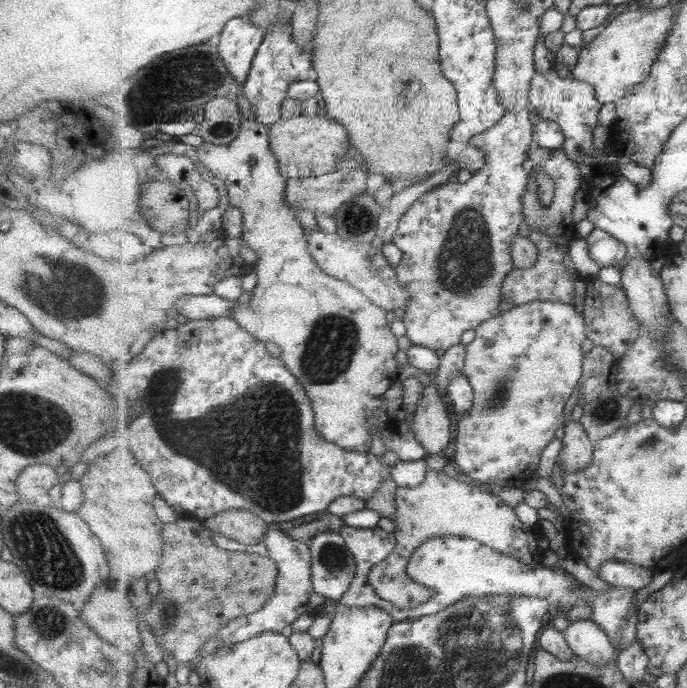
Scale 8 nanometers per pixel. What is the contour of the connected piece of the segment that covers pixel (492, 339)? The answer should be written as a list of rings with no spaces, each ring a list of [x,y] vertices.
[[[535,301],[485,321],[474,332],[474,339],[467,345],[464,374],[474,389],[475,403],[458,421],[454,465],[481,483],[521,488],[537,475],[541,454],[556,439],[557,430],[565,428],[567,400],[584,376],[583,342],[587,340],[587,323],[575,304]]]

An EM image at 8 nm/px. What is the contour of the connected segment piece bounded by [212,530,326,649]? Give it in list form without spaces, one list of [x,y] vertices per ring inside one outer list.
[[[269,530],[259,544],[247,546],[238,541],[233,542],[222,534],[212,533],[212,536],[213,540],[220,547],[225,545],[231,551],[245,550],[247,553],[257,553],[261,556],[272,558],[280,569],[277,577],[277,587],[275,587],[275,595],[265,603],[263,609],[254,612],[252,615],[243,615],[239,619],[227,623],[225,627],[221,627],[213,635],[213,640],[221,642],[218,649],[255,638],[265,631],[282,633],[299,616],[308,614],[311,618],[316,618],[325,610],[323,604],[325,604],[326,598],[315,590],[313,581],[311,581],[311,568],[313,568],[313,563],[311,562],[313,562],[313,556],[311,556],[311,548],[307,544],[294,540],[287,533],[281,532],[281,530]]]

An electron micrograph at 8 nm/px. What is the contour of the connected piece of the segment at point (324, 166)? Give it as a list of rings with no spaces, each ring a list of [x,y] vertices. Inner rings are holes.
[[[297,116],[270,125],[269,144],[277,155],[283,175],[288,179],[318,177],[337,171],[337,165],[349,152],[348,130],[329,116]]]

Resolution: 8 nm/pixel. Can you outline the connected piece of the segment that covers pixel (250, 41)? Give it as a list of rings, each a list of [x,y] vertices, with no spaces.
[[[249,17],[235,18],[225,24],[218,50],[239,86],[245,84],[265,34],[267,30],[253,23]]]

